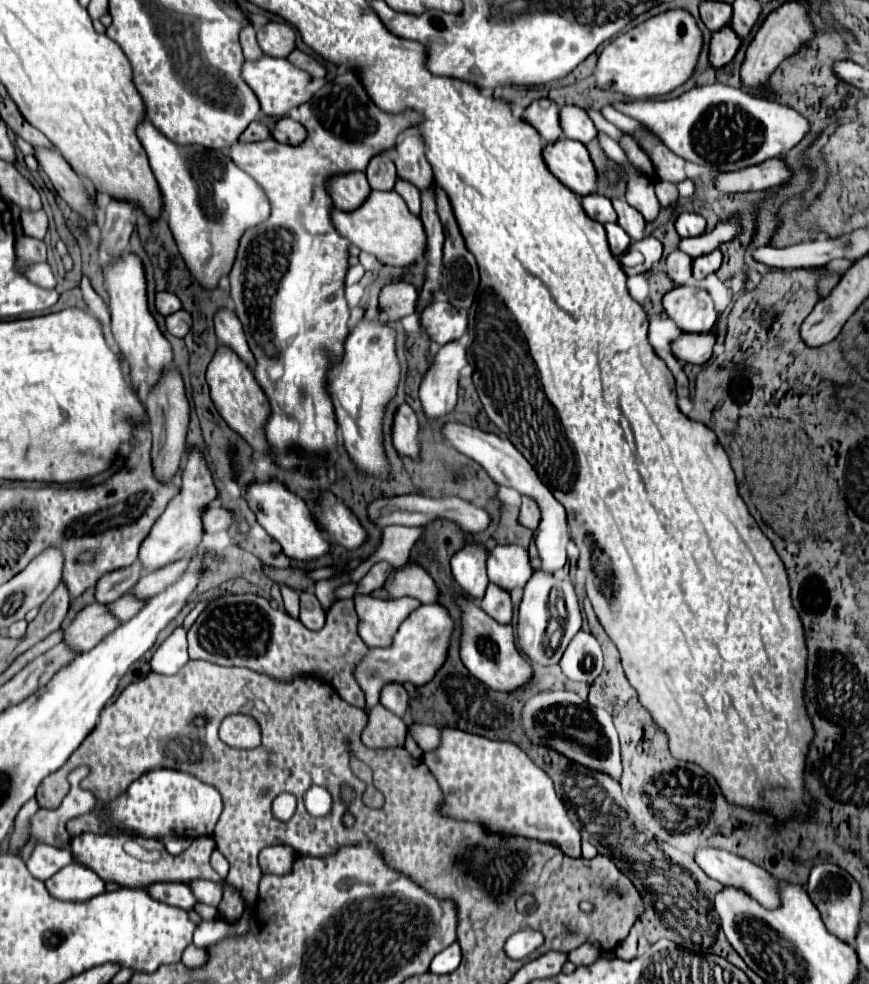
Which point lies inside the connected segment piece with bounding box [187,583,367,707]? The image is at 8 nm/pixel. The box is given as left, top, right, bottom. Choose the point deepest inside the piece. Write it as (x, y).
(234, 630)

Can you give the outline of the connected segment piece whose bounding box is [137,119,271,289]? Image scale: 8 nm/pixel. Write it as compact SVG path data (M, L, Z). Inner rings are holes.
M147 119L139 125L137 133L147 151L153 175L161 187L163 211L183 261L189 265L189 273L193 273L205 289L215 289L219 279L229 275L229 269L233 267L241 233L257 227L269 217L269 199L265 197L265 191L261 191L261 185L257 185L253 177L233 163L227 151L223 155L223 151L207 147L175 145L153 129Z

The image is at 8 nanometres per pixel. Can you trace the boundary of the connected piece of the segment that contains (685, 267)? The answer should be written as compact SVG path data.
M679 249L667 257L667 273L677 285L685 285L691 281L691 261L693 259Z

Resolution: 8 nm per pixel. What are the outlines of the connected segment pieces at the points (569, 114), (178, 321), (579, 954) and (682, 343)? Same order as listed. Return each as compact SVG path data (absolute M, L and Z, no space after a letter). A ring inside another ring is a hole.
M577 105L561 107L561 131L567 139L575 139L575 141L581 141L581 143L589 143L597 135L593 121Z
M183 309L165 317L165 327L175 337L185 337L189 333L189 329L191 329L191 323L193 323L191 315L185 313Z
M585 942L579 948L573 950L568 954L568 960L575 963L577 967L580 965L591 965L600 956L599 950L591 945L589 942Z
M683 333L677 341L671 343L671 351L683 363L705 365L713 355L715 339L715 333Z

